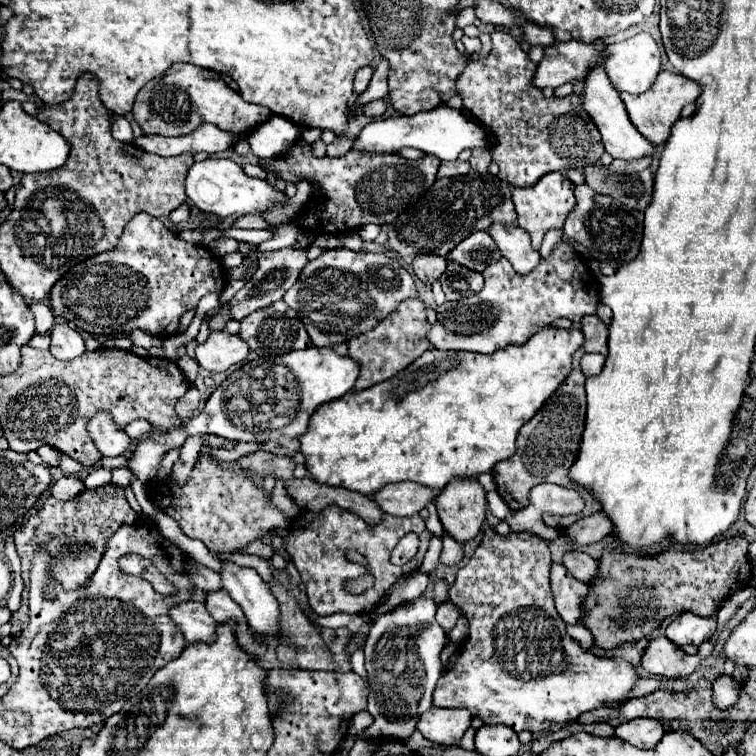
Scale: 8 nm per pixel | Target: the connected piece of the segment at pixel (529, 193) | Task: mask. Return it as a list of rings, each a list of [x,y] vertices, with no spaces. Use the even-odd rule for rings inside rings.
[[[546,173],[534,187],[514,187],[512,189],[512,201],[518,213],[518,225],[524,227],[532,237],[532,247],[540,249],[542,237],[548,229],[562,229],[564,219],[570,213],[570,209],[576,205],[574,197],[574,183],[566,179],[562,173]]]

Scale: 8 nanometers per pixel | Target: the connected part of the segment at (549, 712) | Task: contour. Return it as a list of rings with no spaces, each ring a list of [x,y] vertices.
[[[492,527],[486,529],[478,549],[470,561],[458,571],[450,587],[450,601],[458,605],[470,623],[470,635],[458,655],[458,661],[448,669],[434,689],[434,705],[448,709],[468,709],[486,725],[510,725],[520,731],[544,733],[554,725],[578,721],[586,711],[598,709],[608,701],[624,701],[638,681],[636,669],[624,659],[604,659],[584,651],[566,633],[566,623],[554,607],[550,593],[550,549],[544,539],[534,533],[496,535]]]

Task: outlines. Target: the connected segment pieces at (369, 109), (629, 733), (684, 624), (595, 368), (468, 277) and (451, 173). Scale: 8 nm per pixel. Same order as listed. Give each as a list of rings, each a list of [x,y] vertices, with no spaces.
[[[378,99],[374,103],[368,103],[366,107],[362,107],[362,113],[368,115],[368,117],[380,117],[384,111],[386,111],[386,103],[382,99]]]
[[[632,719],[632,721],[626,721],[622,725],[616,727],[616,737],[632,743],[634,747],[640,747],[640,749],[652,749],[660,743],[664,735],[664,727],[660,721],[654,721],[654,719]]]
[[[680,613],[666,629],[666,637],[680,645],[694,643],[702,645],[704,641],[712,639],[716,631],[716,617],[698,617],[694,613]]]
[[[586,353],[582,357],[582,371],[586,377],[592,377],[592,375],[598,375],[604,367],[604,355],[600,353]]]
[[[448,263],[448,269],[440,277],[440,283],[442,283],[442,291],[446,293],[448,301],[460,301],[464,297],[478,293],[484,285],[484,277],[482,273],[470,271],[462,265]]]
[[[442,161],[437,172],[437,178],[456,177],[456,175],[466,175],[466,173],[470,173],[468,161]]]

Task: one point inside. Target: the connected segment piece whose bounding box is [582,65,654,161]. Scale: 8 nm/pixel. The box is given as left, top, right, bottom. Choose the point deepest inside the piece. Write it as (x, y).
(600, 100)

